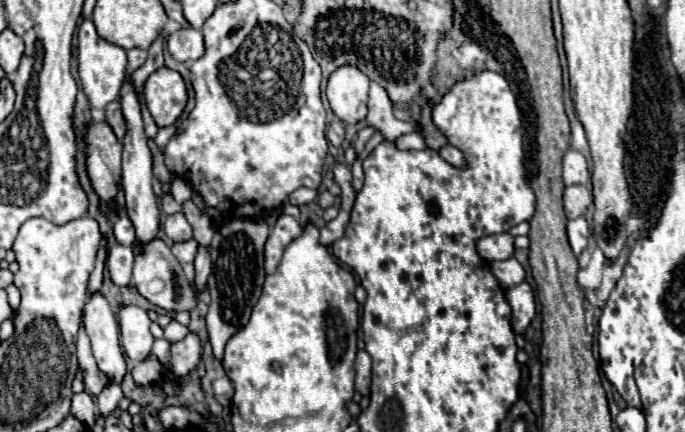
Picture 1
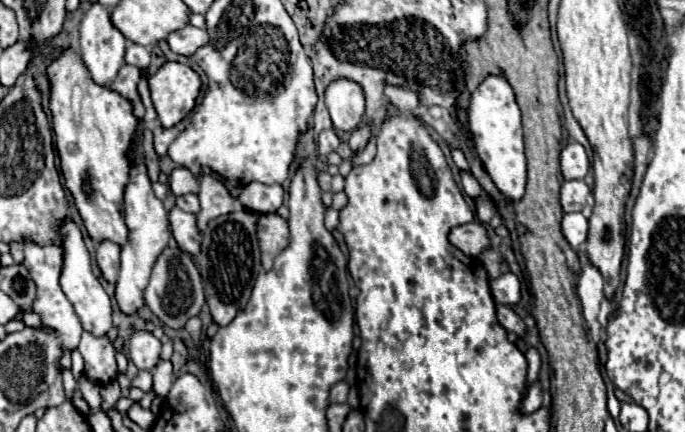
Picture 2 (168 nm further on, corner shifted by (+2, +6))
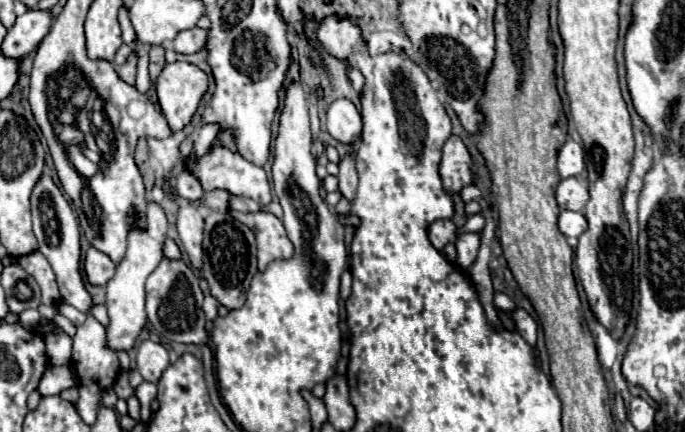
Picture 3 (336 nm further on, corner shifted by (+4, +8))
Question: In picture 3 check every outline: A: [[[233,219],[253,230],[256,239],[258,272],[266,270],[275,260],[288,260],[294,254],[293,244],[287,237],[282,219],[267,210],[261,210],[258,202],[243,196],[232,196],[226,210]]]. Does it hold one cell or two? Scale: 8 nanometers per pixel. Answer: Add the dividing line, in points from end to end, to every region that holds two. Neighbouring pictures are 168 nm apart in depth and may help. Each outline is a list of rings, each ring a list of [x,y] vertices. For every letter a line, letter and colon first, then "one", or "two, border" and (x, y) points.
A: two, border (229, 208), (232, 207), (242, 212), (260, 210)

